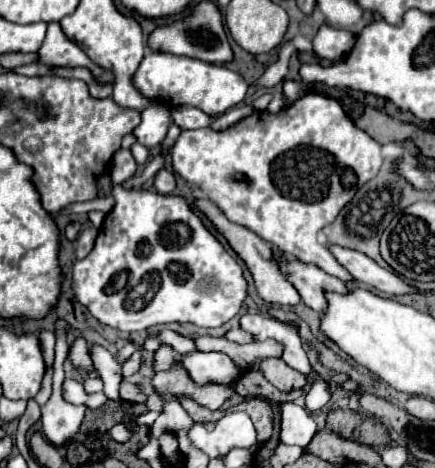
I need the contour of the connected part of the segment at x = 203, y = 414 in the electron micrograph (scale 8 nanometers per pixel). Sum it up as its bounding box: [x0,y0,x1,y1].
[183,399,223,423]

